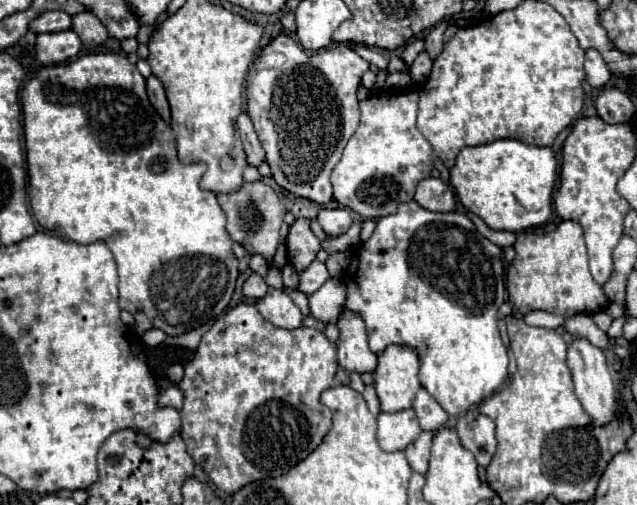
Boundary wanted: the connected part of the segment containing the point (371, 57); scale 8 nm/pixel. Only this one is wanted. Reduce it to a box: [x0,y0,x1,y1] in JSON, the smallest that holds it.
[354,45,388,70]

